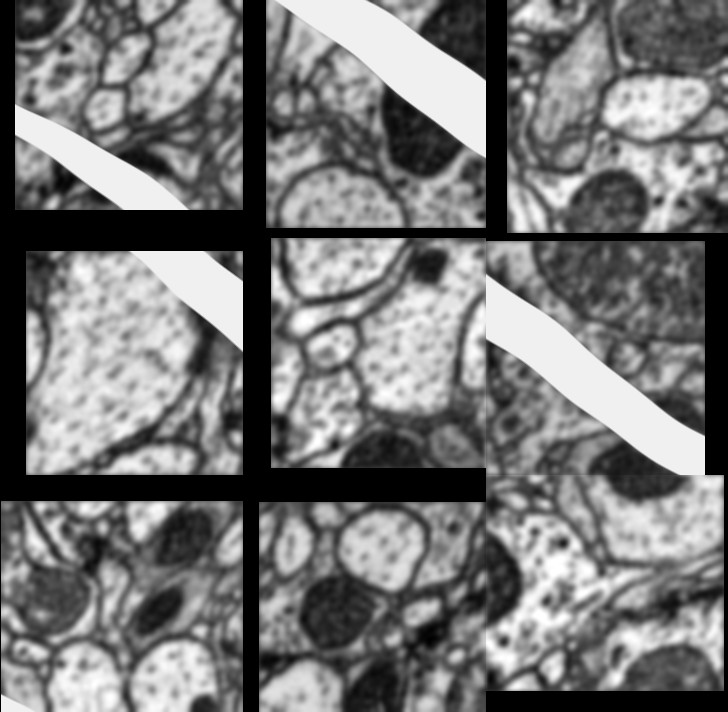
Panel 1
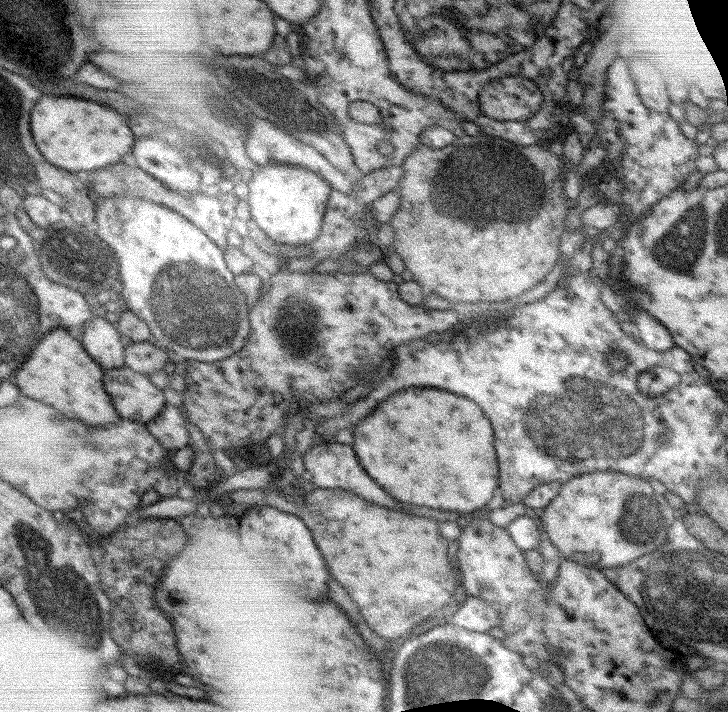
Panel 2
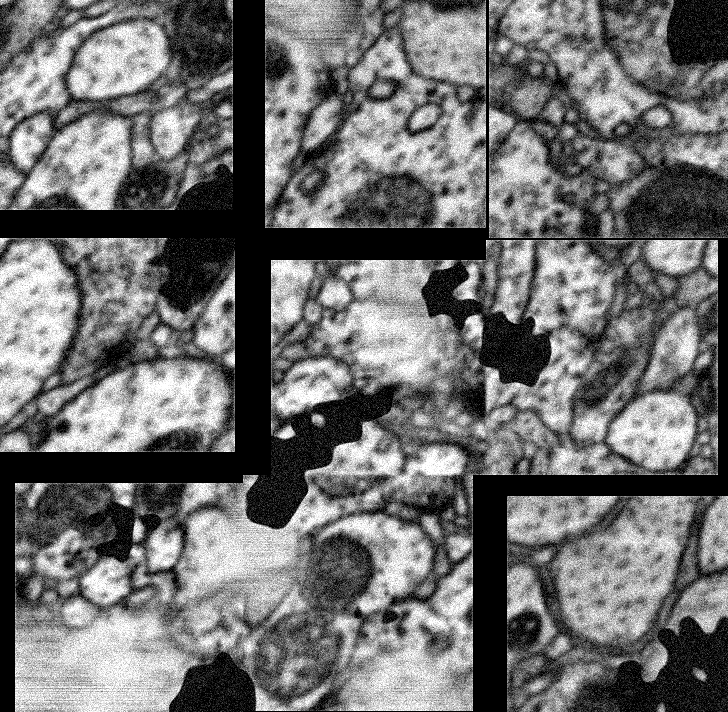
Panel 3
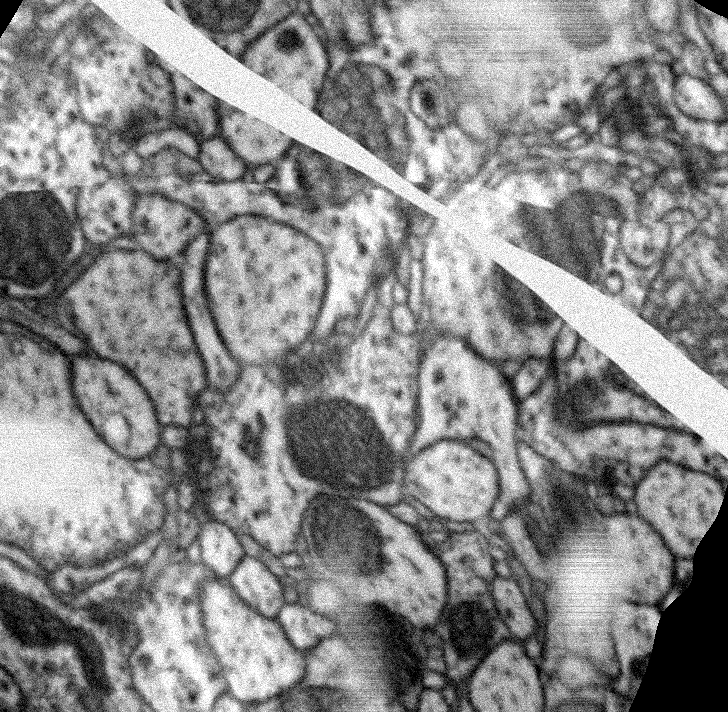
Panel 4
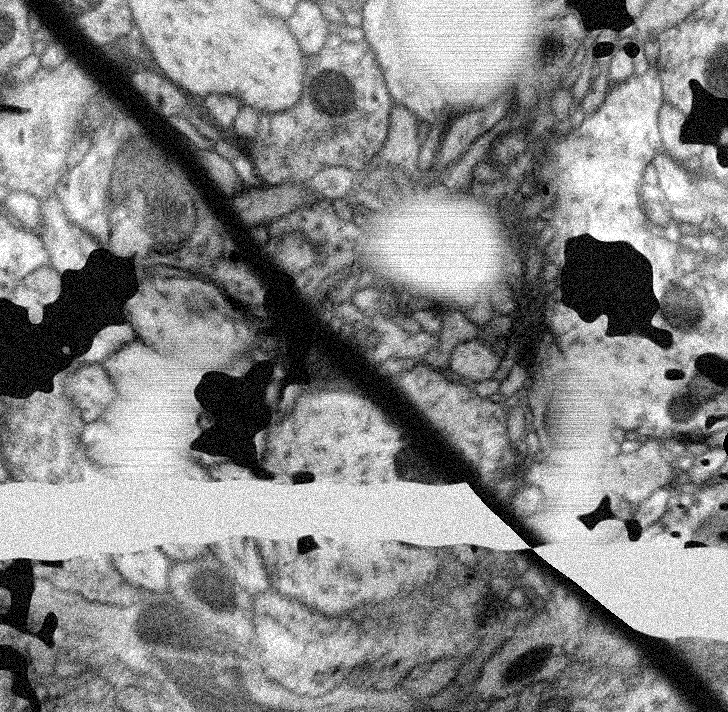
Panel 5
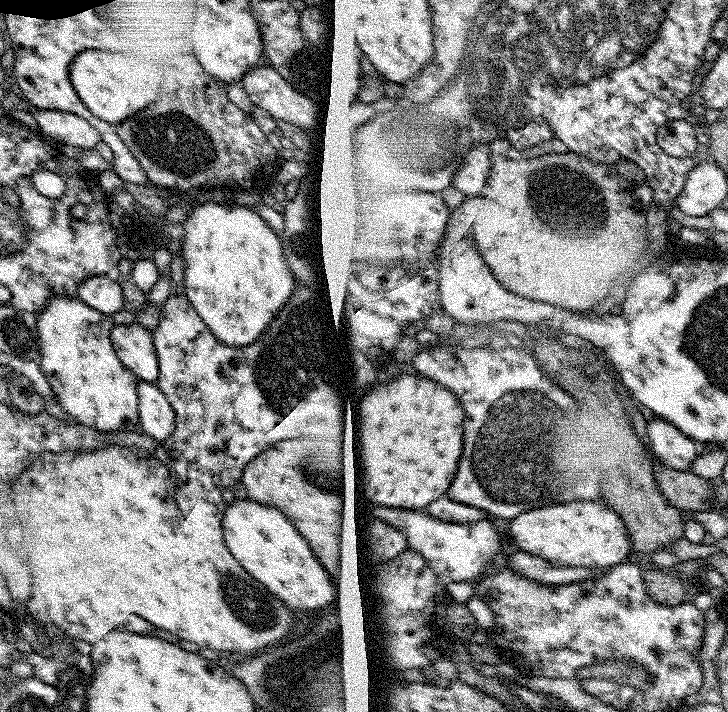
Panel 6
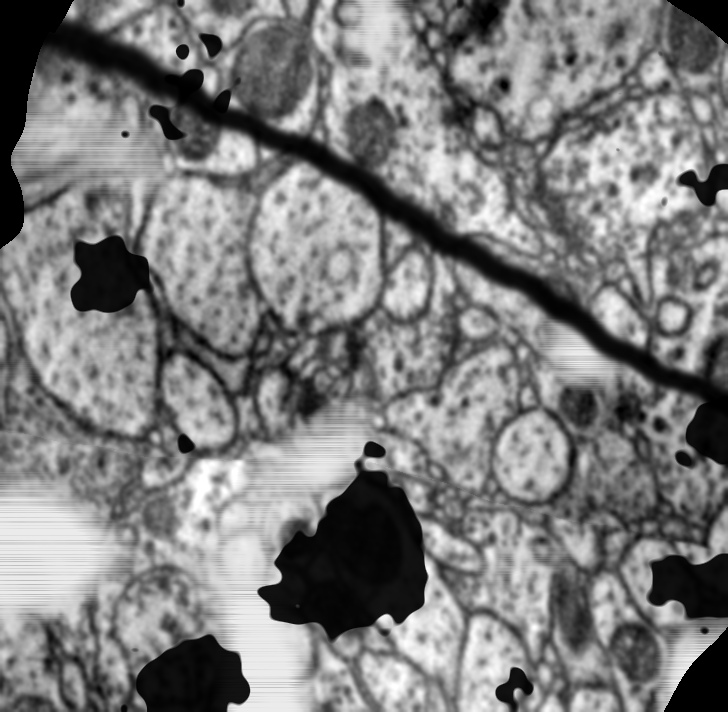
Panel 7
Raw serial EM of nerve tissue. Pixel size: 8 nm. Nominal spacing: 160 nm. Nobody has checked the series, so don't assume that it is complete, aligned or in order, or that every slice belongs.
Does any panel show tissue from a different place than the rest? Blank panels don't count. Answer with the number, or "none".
5

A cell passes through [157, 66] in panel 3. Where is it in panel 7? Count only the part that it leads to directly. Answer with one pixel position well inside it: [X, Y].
[494, 671]

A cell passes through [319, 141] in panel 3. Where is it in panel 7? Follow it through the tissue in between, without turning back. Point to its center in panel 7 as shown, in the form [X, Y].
[486, 124]

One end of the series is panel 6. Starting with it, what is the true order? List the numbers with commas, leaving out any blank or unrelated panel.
6, 1, 4, 2, 3, 7

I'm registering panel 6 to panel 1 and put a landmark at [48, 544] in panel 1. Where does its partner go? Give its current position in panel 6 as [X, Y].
[434, 86]

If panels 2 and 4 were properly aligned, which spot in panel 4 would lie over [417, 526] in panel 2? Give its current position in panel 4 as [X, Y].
[178, 287]

